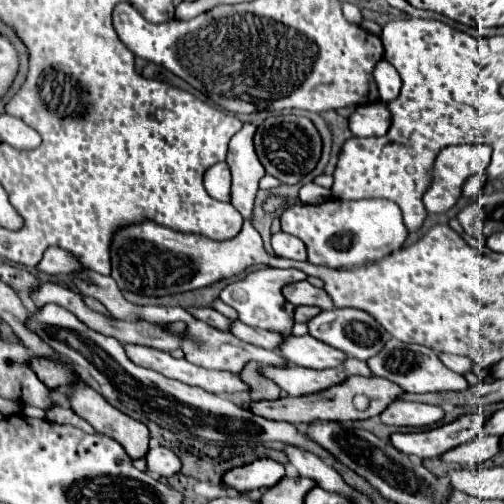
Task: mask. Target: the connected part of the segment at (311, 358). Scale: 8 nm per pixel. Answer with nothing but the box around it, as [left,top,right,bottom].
[279,335,345,369]

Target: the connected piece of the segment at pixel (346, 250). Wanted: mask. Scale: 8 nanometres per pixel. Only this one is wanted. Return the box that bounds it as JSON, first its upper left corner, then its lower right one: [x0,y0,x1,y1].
[281,199,407,267]

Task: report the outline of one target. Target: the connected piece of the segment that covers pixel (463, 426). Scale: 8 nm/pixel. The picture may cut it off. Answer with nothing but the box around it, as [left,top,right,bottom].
[391,411,491,459]

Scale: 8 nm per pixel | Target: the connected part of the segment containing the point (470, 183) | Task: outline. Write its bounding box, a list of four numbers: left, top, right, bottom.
[463,173,485,199]

